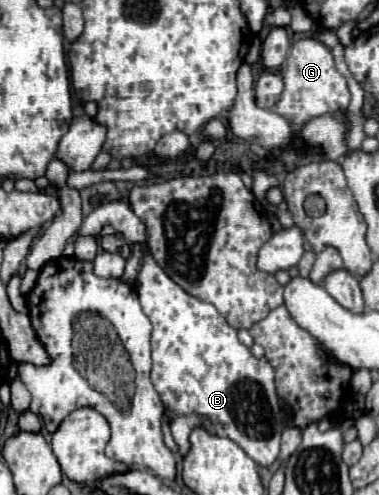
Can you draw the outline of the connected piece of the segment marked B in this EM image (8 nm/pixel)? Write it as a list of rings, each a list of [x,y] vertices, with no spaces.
[[[108,201],[102,203],[98,207],[94,207],[94,211],[84,219],[84,223],[80,225],[80,229],[68,239],[62,257],[74,257],[74,243],[78,237],[88,237],[88,235],[98,235],[100,229],[104,225],[112,225],[118,233],[122,233],[122,237],[126,241],[140,241],[144,245],[144,259],[142,259],[142,269],[138,273],[136,279],[136,293],[140,297],[140,305],[142,311],[150,317],[152,321],[152,383],[156,387],[156,391],[160,393],[160,399],[166,407],[166,417],[170,419],[170,429],[172,429],[172,437],[178,445],[178,453],[180,457],[186,457],[186,453],[190,451],[190,433],[196,427],[204,427],[208,433],[218,435],[218,437],[228,437],[232,439],[236,445],[240,445],[248,457],[252,457],[256,461],[256,465],[260,467],[270,467],[280,453],[280,437],[282,437],[282,429],[284,429],[284,413],[280,409],[280,401],[276,395],[276,387],[274,387],[274,369],[268,363],[266,357],[254,357],[252,351],[240,343],[236,329],[232,329],[226,319],[216,311],[214,305],[186,293],[180,285],[176,285],[166,273],[164,269],[154,261],[154,257],[150,257],[150,251],[146,249],[146,229],[142,225],[142,221],[132,213],[130,205],[124,201]]]

